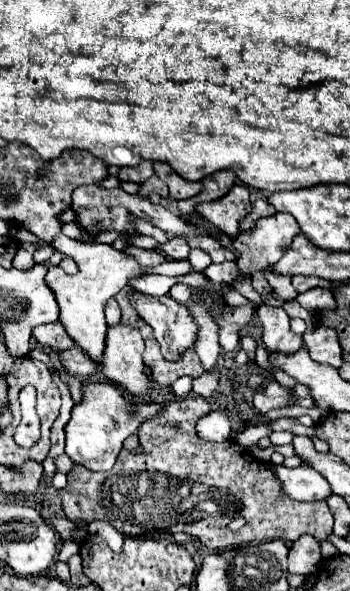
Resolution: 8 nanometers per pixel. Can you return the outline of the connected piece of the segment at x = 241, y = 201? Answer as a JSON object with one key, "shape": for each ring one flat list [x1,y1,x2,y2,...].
{"shape":[[234,185,228,195,212,203,200,203,196,207,196,213,200,213,208,223,212,223,230,237,240,231,238,223,248,211,252,211,252,205,248,201,248,189,244,185]]}

